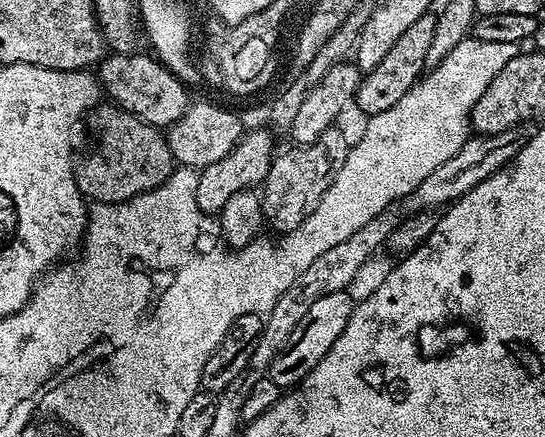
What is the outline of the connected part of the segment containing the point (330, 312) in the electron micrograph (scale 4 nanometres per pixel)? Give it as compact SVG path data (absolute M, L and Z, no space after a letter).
M346 291L320 295L320 299L312 303L312 308L304 314L304 319L296 323L296 331L288 335L288 343L284 343L280 355L272 359L268 374L272 383L276 383L284 391L296 386L304 379L304 375L308 375L308 371L312 371L312 367L316 367L316 363L320 363L320 359L324 359L324 355L328 355L328 347L332 347L332 343L340 339L340 331L348 327L348 319L356 304L355 298L350 298L350 295Z

